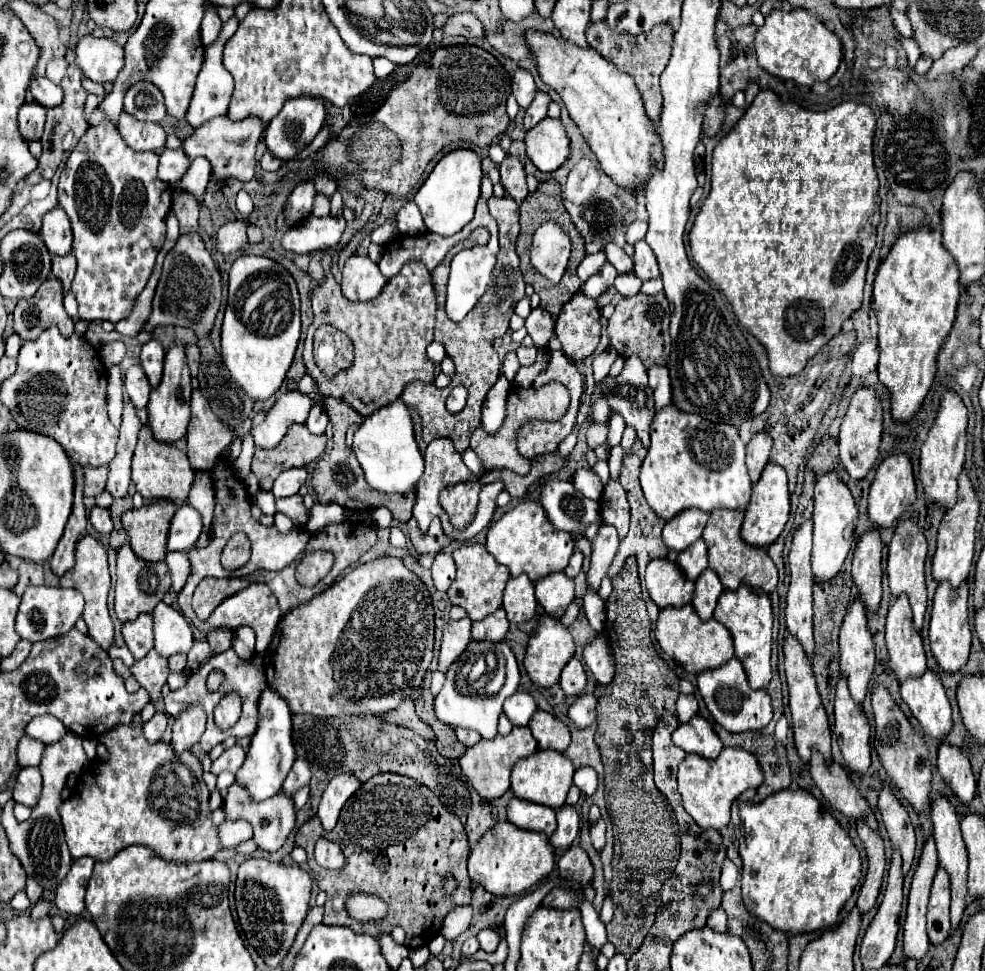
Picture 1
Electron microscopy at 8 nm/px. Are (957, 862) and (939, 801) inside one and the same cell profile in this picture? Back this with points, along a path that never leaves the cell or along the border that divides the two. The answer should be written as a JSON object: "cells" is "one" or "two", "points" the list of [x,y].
{"cells":"one","points":[[950,839]]}

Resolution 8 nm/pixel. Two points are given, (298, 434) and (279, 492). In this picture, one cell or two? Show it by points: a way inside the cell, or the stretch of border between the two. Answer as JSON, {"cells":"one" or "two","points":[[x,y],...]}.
{"cells":"two","points":[[272,491],[274,480],[276,480],[276,478],[280,475],[281,471],[290,468],[304,467]]}

